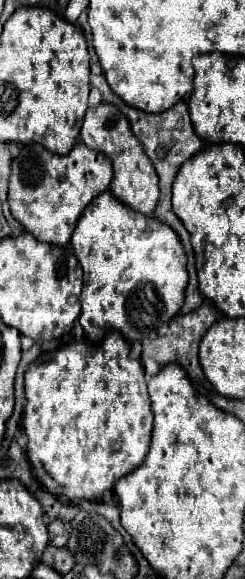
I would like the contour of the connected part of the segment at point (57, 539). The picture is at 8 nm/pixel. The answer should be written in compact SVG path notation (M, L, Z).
M62 520L50 522L48 524L48 534L50 534L50 544L52 546L58 546L58 548L66 546L66 542L68 542L68 530L66 530L66 526L64 526Z

